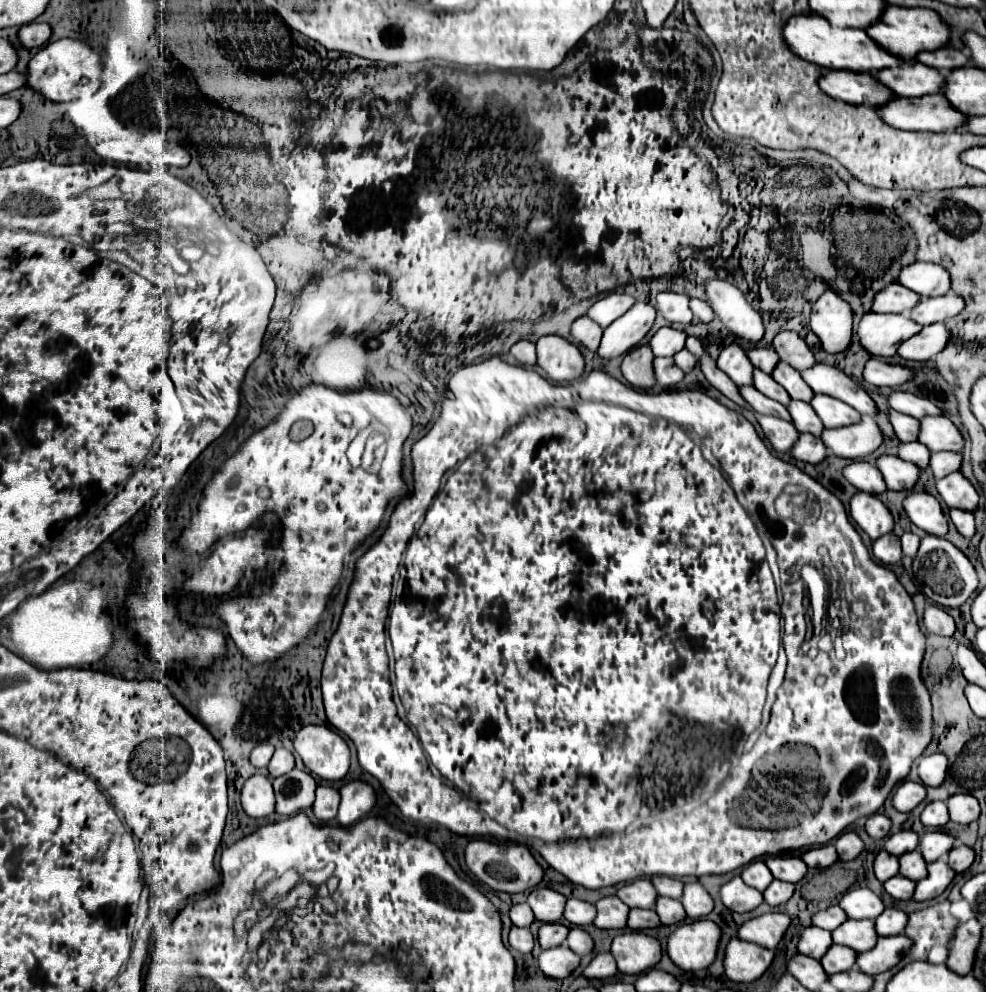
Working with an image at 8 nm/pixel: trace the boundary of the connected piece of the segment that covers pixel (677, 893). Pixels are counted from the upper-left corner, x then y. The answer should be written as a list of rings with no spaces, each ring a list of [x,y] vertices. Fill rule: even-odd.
[[[653,877],[651,881],[655,883],[655,889],[657,889],[659,895],[665,895],[665,897],[671,897],[671,899],[679,899],[683,895],[685,883],[679,881],[679,879],[673,879],[673,877]]]

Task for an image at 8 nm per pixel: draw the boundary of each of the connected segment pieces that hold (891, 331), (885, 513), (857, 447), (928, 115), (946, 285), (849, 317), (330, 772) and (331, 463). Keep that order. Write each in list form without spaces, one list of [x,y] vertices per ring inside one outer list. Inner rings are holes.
[[[867,313],[859,323],[861,345],[877,357],[897,355],[899,343],[917,335],[923,327],[907,315]]]
[[[861,491],[851,499],[851,517],[871,537],[871,541],[891,533],[895,525],[891,511],[881,503],[881,499]]]
[[[863,415],[861,423],[857,425],[825,429],[821,439],[833,455],[845,459],[861,459],[871,455],[883,443],[883,433],[873,417]]]
[[[925,95],[925,97],[899,97],[891,103],[885,103],[881,109],[877,107],[879,115],[885,123],[897,129],[909,129],[909,131],[933,131],[933,133],[945,133],[945,131],[957,131],[967,123],[967,115],[957,111],[943,95]]]
[[[923,261],[913,263],[913,267],[903,267],[897,281],[923,297],[939,297],[951,289],[949,271],[943,265]]]
[[[825,291],[811,313],[811,329],[827,353],[843,353],[853,337],[853,311],[837,293]]]
[[[305,725],[297,733],[293,745],[313,775],[327,781],[339,781],[347,775],[349,747],[325,725]]]
[[[309,385],[287,401],[281,417],[275,423],[249,437],[245,445],[241,445],[241,449],[229,461],[225,461],[221,471],[209,481],[203,491],[203,501],[199,503],[199,513],[189,521],[179,541],[189,553],[205,551],[219,537],[241,533],[253,527],[253,523],[265,511],[277,513],[283,525],[281,551],[285,565],[273,583],[269,587],[255,585],[251,597],[229,599],[215,609],[229,629],[233,641],[251,663],[265,663],[281,657],[297,643],[305,641],[309,633],[319,625],[327,597],[335,583],[341,579],[345,555],[349,555],[371,531],[379,527],[389,499],[403,497],[407,493],[407,487],[401,479],[401,447],[409,433],[411,415],[395,397],[387,393],[375,389],[339,393],[323,385]],[[299,419],[309,419],[315,429],[307,439],[293,441],[289,437],[289,429]],[[363,431],[367,433],[365,447],[359,465],[353,467],[347,457],[347,447]]]

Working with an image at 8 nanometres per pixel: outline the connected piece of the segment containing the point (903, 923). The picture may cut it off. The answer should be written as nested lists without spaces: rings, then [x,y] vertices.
[[[885,909],[877,919],[877,931],[881,937],[891,937],[891,935],[899,935],[905,931],[909,921],[909,915],[905,911],[899,909]]]

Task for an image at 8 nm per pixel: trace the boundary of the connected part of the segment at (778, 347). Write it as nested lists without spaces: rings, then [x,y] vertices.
[[[781,331],[773,339],[773,347],[779,353],[781,361],[789,363],[797,371],[805,371],[817,363],[813,351],[807,349],[805,339],[801,339],[795,331]]]

